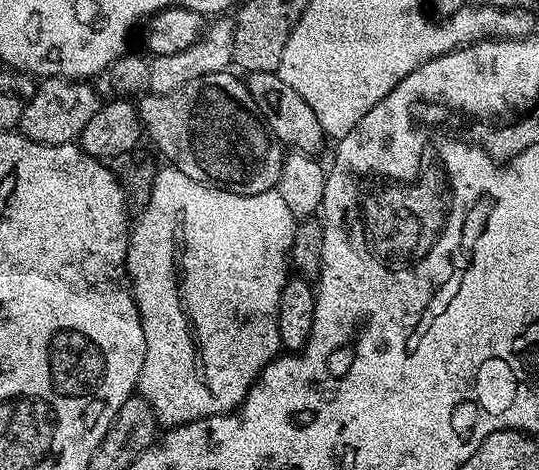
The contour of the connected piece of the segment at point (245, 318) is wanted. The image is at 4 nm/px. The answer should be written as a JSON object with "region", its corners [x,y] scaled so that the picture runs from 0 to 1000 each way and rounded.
{"region":[[[323,357],[297,360],[284,383],[284,409],[276,434],[263,440],[258,474],[249,474],[236,519],[236,589],[243,602],[243,623],[258,657],[262,698],[269,706],[269,774],[254,823],[256,845],[265,847],[284,868],[288,896],[297,909],[334,906],[358,894],[373,894],[404,881],[425,881],[442,872],[451,845],[481,804],[481,794],[503,768],[518,760],[521,730],[514,706],[514,664],[521,647],[521,613],[529,613],[536,589],[536,543],[551,466],[536,451],[536,434],[521,426],[516,402],[484,409],[477,417],[434,413],[423,404],[404,404],[401,396],[384,396],[378,387],[343,374],[343,366]]]}

